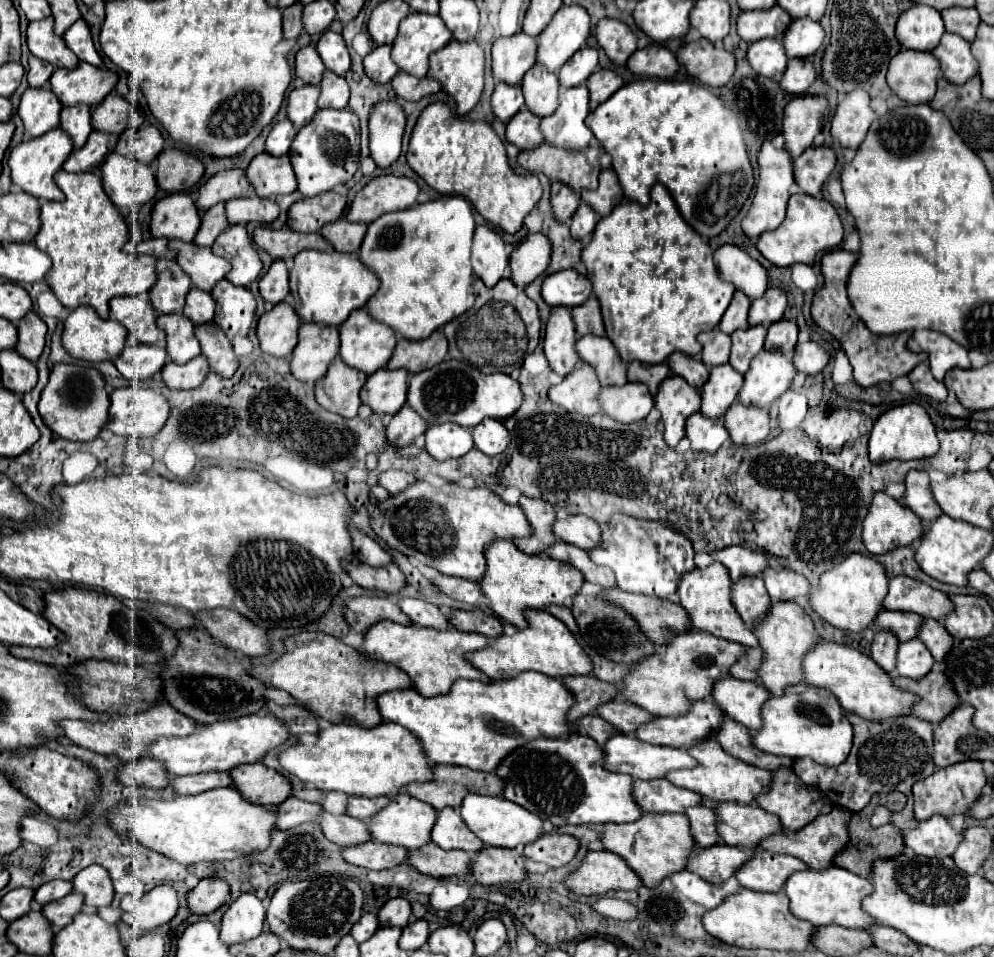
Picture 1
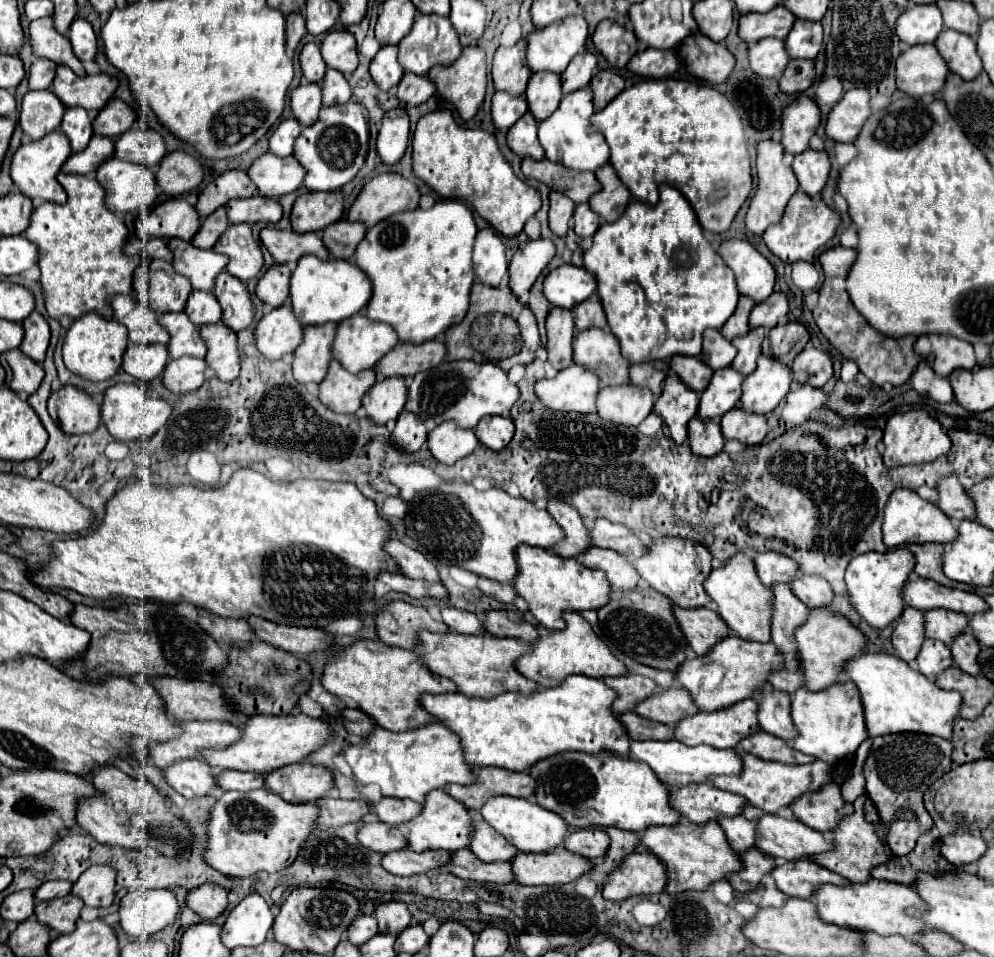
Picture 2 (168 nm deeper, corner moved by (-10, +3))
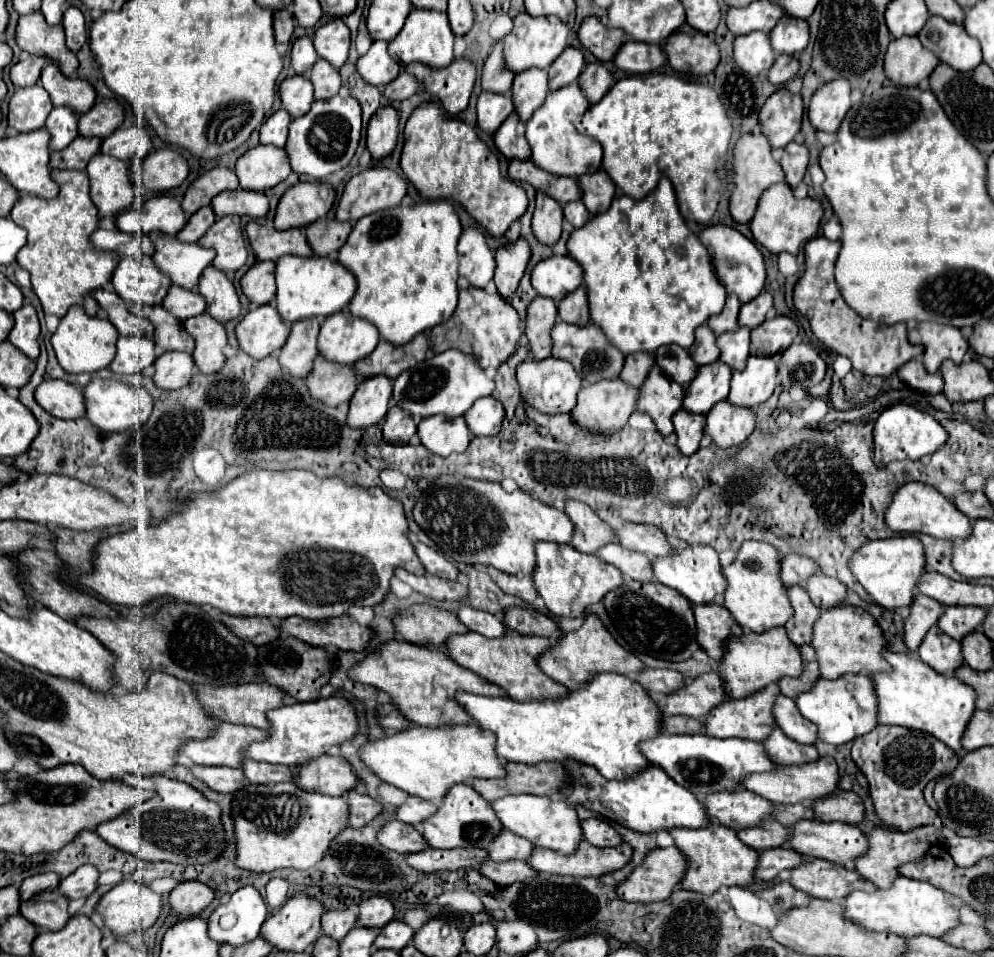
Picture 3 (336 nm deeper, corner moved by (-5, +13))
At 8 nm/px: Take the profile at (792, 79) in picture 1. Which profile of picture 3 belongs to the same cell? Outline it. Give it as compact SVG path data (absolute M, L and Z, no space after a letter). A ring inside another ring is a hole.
M779 56L775 60L775 64L771 66L771 70L769 70L769 82L781 86L781 84L789 82L791 78L795 78L797 70L799 70L797 58L793 58L793 56Z

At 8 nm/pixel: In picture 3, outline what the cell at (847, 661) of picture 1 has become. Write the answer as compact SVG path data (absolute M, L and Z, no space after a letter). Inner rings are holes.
M885 652L883 656L889 660L893 670L889 674L873 676L879 698L879 724L905 726L933 734L937 740L953 748L957 756L961 756L961 736L965 734L965 724L969 724L975 712L977 692L973 686L957 680L957 676L943 676L909 654Z

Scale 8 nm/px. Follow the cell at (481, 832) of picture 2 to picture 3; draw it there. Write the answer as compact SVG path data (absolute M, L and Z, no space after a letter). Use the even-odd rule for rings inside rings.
M505 830L501 832L489 850L489 858L497 860L497 862L505 862L505 860L527 860L533 854L533 844L529 844L529 840Z

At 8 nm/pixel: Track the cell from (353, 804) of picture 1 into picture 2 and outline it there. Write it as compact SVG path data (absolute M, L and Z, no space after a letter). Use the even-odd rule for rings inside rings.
M382 798L380 802L370 806L372 812L378 816L380 822L398 826L400 822L412 820L420 812L420 804L412 800L402 800L402 798Z

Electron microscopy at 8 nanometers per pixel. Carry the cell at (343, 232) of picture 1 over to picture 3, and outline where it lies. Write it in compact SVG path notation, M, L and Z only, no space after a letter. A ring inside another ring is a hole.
M317 220L305 228L309 246L313 248L315 256L329 256L331 252L339 250L351 232L351 222L339 220Z

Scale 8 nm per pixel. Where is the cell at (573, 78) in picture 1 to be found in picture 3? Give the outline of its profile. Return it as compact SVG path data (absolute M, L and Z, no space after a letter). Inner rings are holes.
M565 48L561 56L549 68L549 90L559 90L575 82L585 66L583 54L577 48Z

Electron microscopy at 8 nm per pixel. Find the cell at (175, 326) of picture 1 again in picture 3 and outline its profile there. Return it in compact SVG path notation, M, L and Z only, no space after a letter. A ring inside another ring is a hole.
M141 306L139 314L147 318L155 326L155 336L153 342L157 348L169 352L169 350L179 350L179 352L193 352L195 342L193 338L185 332L183 324L173 318L163 306Z

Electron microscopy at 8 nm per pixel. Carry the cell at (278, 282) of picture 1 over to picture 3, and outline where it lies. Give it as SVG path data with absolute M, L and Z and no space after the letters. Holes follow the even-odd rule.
M255 262L241 278L241 290L251 304L271 304L275 298L275 264Z

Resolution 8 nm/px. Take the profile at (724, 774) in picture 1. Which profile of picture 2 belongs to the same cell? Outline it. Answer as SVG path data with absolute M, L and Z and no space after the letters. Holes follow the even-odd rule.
M736 752L742 760L742 770L740 774L732 774L732 776L714 776L708 778L710 784L714 784L720 790L726 792L734 792L738 796L744 796L752 806L764 810L764 812L778 812L780 808L788 806L792 800L796 800L798 796L802 796L808 790L818 790L822 784L832 780L832 766L828 766L828 762L812 762L812 764L802 764L802 766L782 766L778 762L762 762L760 758L754 758L746 752Z

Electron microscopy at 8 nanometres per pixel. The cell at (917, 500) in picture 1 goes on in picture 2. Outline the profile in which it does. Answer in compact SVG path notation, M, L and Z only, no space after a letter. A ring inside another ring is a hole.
M946 476L936 482L938 490L938 502L936 506L954 522L964 518L974 518L974 504L966 496L966 490L956 480L956 476Z

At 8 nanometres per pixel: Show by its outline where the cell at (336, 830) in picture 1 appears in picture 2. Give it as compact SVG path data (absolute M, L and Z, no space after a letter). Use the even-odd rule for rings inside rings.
M364 822L358 830L358 842L380 854L406 846L406 838L400 828L382 822Z

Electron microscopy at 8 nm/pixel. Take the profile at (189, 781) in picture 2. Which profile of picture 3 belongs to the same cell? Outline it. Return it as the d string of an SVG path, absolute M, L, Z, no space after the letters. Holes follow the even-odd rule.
M191 766L191 772L201 778L211 790L217 792L237 792L245 784L245 776L241 776L239 768L227 766Z

